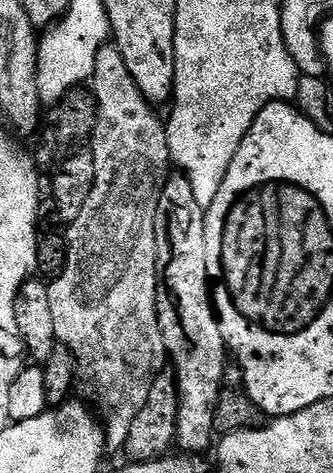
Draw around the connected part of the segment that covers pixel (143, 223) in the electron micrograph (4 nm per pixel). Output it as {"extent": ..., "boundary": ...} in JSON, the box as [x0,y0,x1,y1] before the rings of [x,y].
{"extent":[45,45,173,448],"boundary":[[[114,45],[103,47],[95,58],[95,68],[89,80],[89,90],[95,95],[97,101],[97,125],[91,138],[89,149],[93,153],[93,165],[95,166],[95,180],[93,181],[93,193],[89,193],[89,201],[81,205],[81,213],[77,213],[75,220],[66,228],[67,230],[67,260],[63,263],[63,272],[51,283],[45,295],[45,302],[49,305],[51,315],[50,330],[55,331],[54,338],[69,349],[69,353],[75,362],[75,378],[77,391],[84,400],[97,412],[103,425],[103,438],[106,446],[126,448],[129,429],[133,425],[137,413],[145,406],[145,400],[149,397],[149,389],[153,385],[155,376],[160,370],[159,355],[164,354],[163,338],[159,332],[159,314],[157,313],[157,293],[159,292],[159,270],[157,269],[157,233],[155,232],[155,218],[157,217],[157,205],[163,192],[163,186],[173,171],[171,154],[169,153],[169,141],[164,120],[155,116],[156,108],[148,103],[147,99],[137,89],[133,81],[133,73],[125,65],[125,57],[121,57],[119,48]]]}

